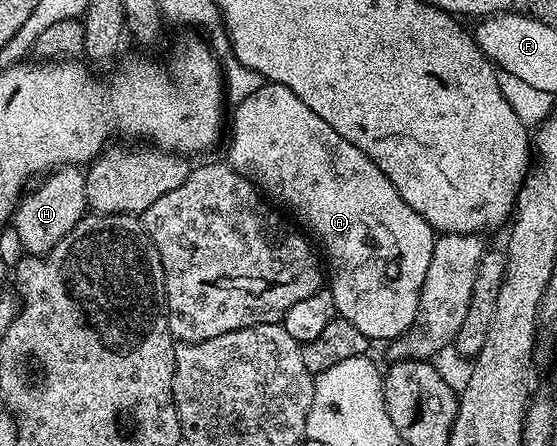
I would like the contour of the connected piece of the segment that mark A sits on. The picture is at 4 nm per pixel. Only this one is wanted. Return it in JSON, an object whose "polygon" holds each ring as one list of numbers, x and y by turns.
{"polygon":[[263,82,260,90,256,90,256,94,248,94,248,98,244,98,244,102,236,105,232,112,232,120,233,116,234,125,231,128,229,125,228,128,230,149,227,150,225,159,231,168,236,169,244,179,252,181,255,188,265,193,275,205,283,204,283,206,278,206,285,209,287,213,295,212,298,216,306,215,306,224,314,231,313,239,315,241,318,239,322,243,322,248,326,251,327,258,330,259,328,287,334,299,335,313,341,319,352,322,352,326,356,326,356,330,360,330,360,334,364,334,367,341,389,342,403,336,409,328,414,327,419,319,420,290,424,286,424,274,428,274,428,262,432,262,432,250,436,239,434,229,428,222,424,222,424,218,420,218,420,214,416,214,416,210,412,210,412,206,408,206,408,202,404,202,404,198,400,198,396,186,392,186,392,182,388,182,388,178,378,169,376,162,372,162,364,153,356,150,356,146,352,146,352,142,340,138,340,134,336,134,336,130,332,130,332,126,328,126,328,122,324,122,324,118,320,118,320,114,316,114,316,110,308,110,308,106,304,106,304,102,300,102,300,98,296,98,296,94,292,94,292,90,288,86]]}

